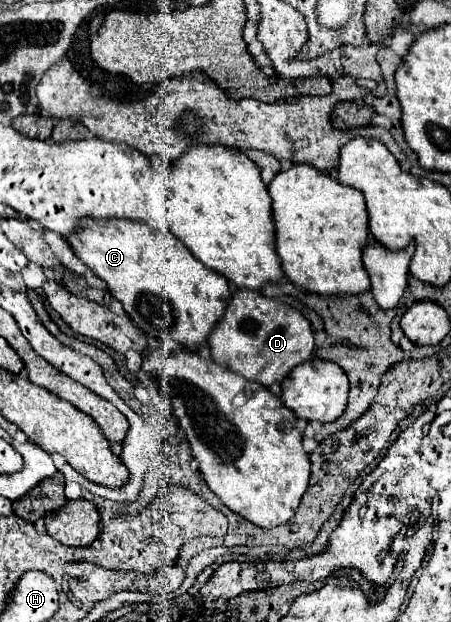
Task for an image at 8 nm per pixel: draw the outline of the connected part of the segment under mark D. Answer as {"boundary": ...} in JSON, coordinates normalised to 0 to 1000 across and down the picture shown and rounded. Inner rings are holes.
{"boundary":[[[521,465],[521,474],[503,484],[494,510],[463,535],[459,551],[477,584],[503,587],[512,596],[588,622],[610,613],[623,616],[650,590],[685,580],[698,568],[698,542],[685,513],[645,490],[557,465]]]}

